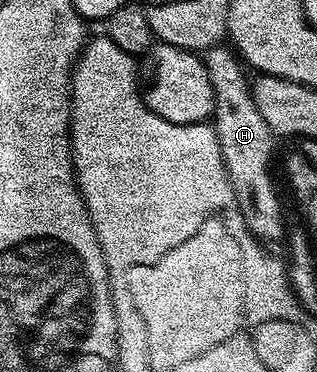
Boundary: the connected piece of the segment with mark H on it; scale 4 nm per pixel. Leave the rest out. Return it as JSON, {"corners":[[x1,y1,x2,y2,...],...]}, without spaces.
{"corners":[[219,45,207,49,204,62,208,69,208,81,212,81,214,90,212,126,218,135,222,160,246,228,259,241,278,239,281,235,283,238,282,203,278,200,278,191,274,188,269,167,276,136,270,130,268,121,260,117,260,109,256,109,251,80,246,80,246,75,242,72,243,60,229,46]]}

